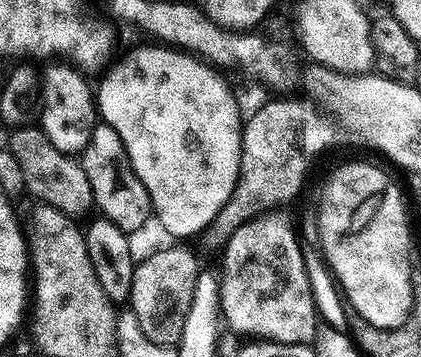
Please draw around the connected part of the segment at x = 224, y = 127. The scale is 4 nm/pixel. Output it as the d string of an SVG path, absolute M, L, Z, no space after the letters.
M158 42L146 43L150 44L142 44L139 48L124 53L118 61L115 59L101 73L101 75L103 74L102 81L96 84L98 114L101 123L112 126L112 130L116 130L116 134L120 134L120 142L124 142L132 170L136 170L140 182L144 182L144 190L148 190L153 219L155 221L159 220L162 223L163 230L168 235L174 236L170 238L186 238L182 236L194 236L197 232L204 231L210 223L213 225L217 221L220 210L228 202L228 198L236 186L238 171L240 170L240 158L242 157L244 112L238 109L238 100L234 97L233 90L226 85L225 78L227 79L227 77L219 69L207 64L204 60L199 60L197 56L183 52L173 46L163 46Z

